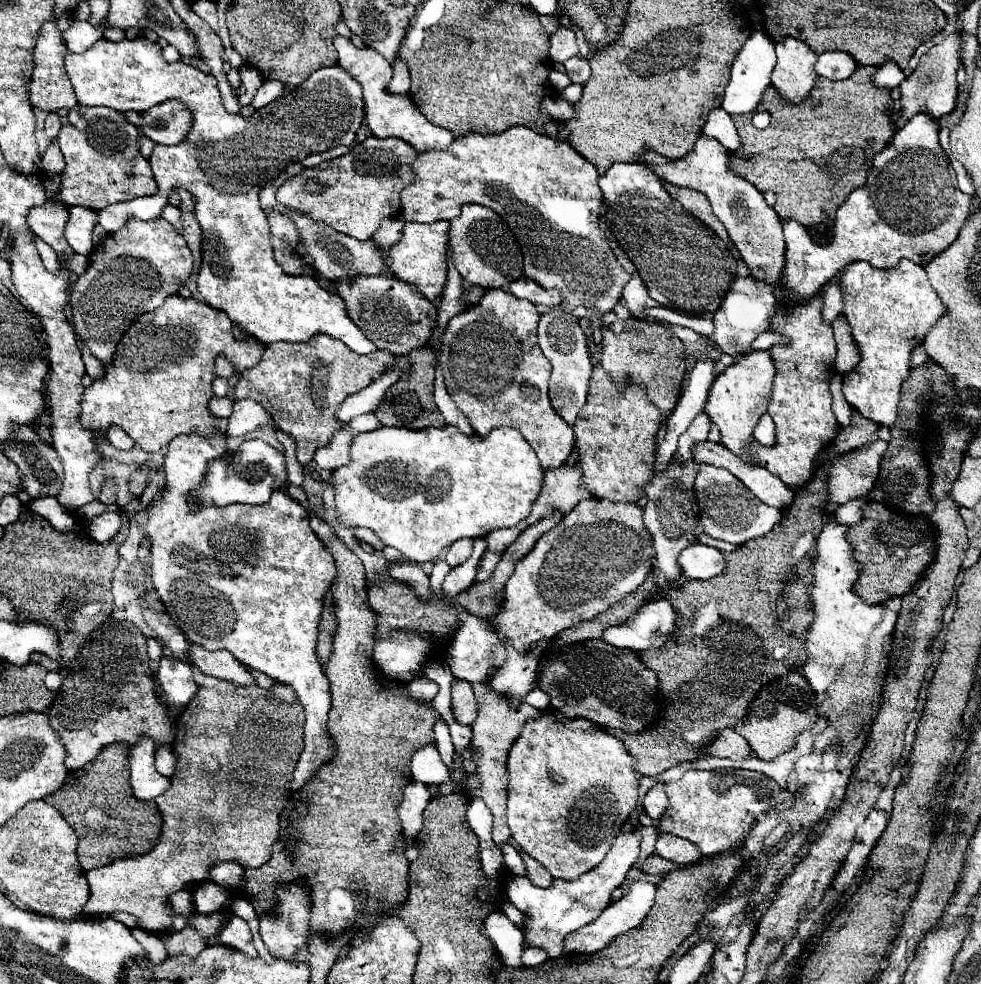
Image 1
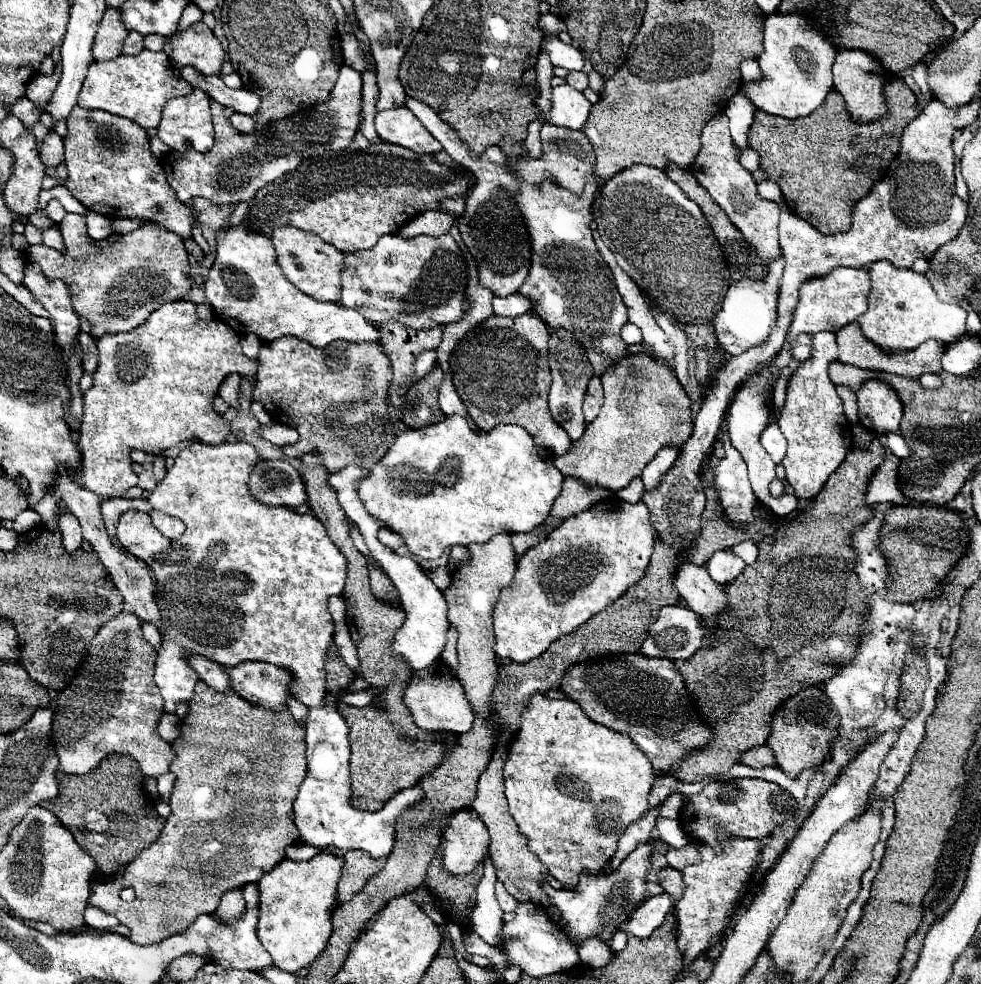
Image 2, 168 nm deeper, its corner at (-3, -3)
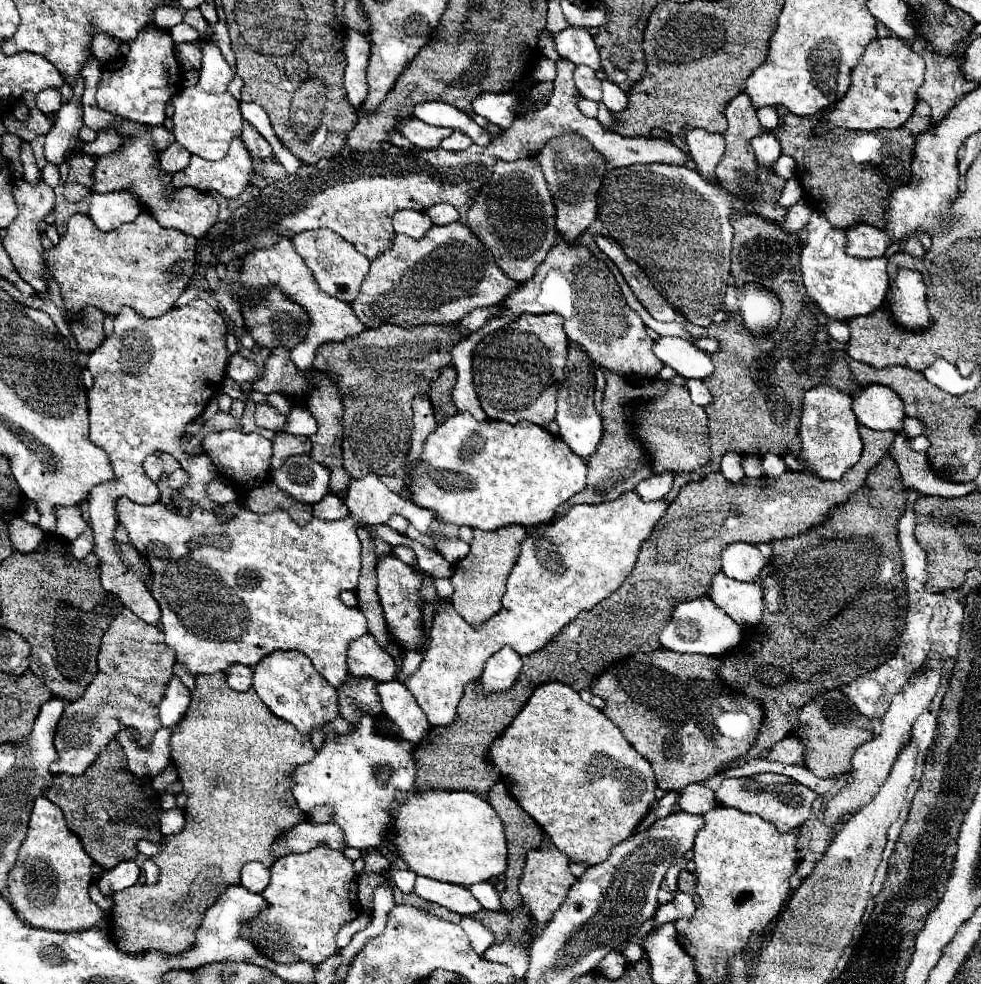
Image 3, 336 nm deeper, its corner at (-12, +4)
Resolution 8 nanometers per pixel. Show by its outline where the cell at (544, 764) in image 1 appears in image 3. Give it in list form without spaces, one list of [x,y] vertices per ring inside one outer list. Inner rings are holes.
[[[559,681],[539,685],[533,691],[521,713],[491,745],[489,761],[499,769],[513,799],[543,827],[553,845],[571,861],[585,865],[605,861],[609,851],[635,831],[655,803],[657,781],[651,763],[631,747],[621,729],[617,729],[603,711],[585,703],[575,689]]]

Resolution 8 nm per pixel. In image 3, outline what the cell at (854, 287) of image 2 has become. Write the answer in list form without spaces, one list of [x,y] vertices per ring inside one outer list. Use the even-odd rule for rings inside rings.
[[[817,211],[805,227],[805,245],[801,251],[801,273],[807,295],[817,303],[827,319],[849,321],[851,317],[875,313],[887,291],[887,259],[857,259],[845,253],[845,229],[831,229],[827,219]]]

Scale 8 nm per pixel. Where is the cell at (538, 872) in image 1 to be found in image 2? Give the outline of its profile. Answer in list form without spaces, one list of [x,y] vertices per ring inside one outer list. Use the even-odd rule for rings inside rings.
[[[586,940],[580,948],[580,960],[588,966],[606,966],[610,962],[610,958],[614,956],[614,952],[600,940]]]

